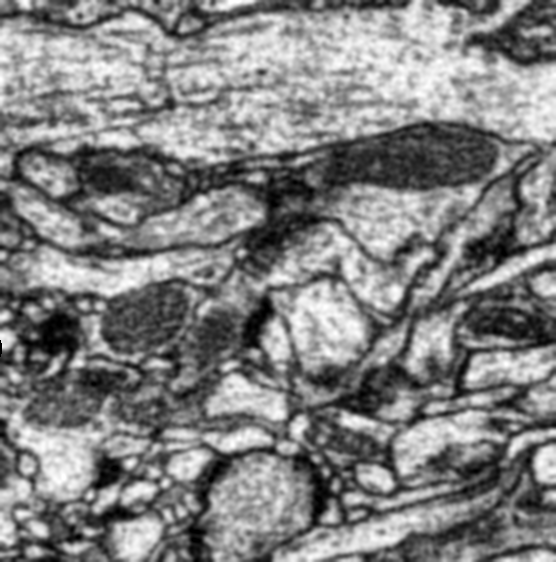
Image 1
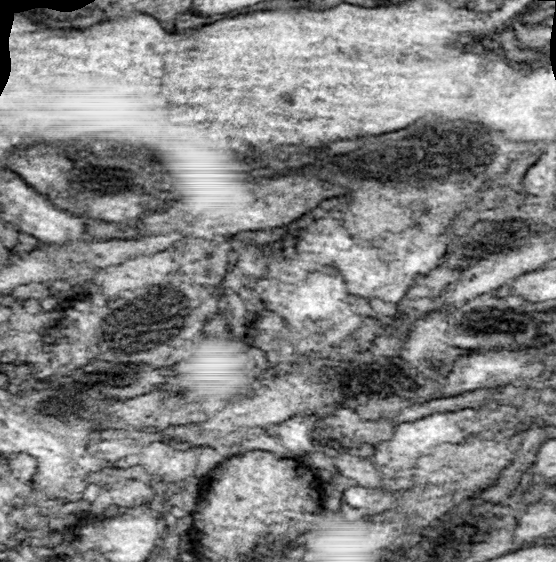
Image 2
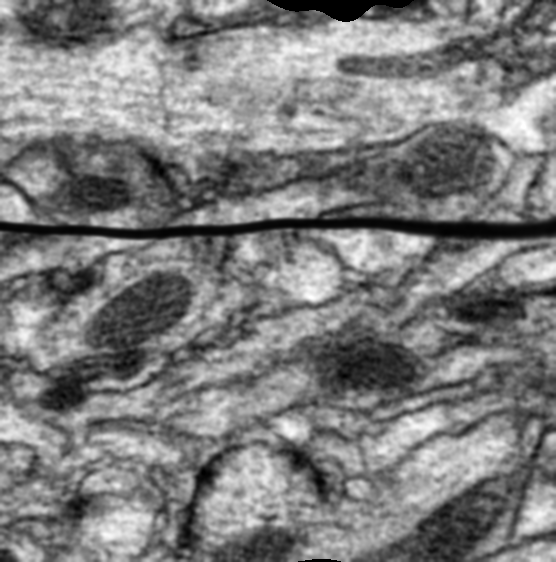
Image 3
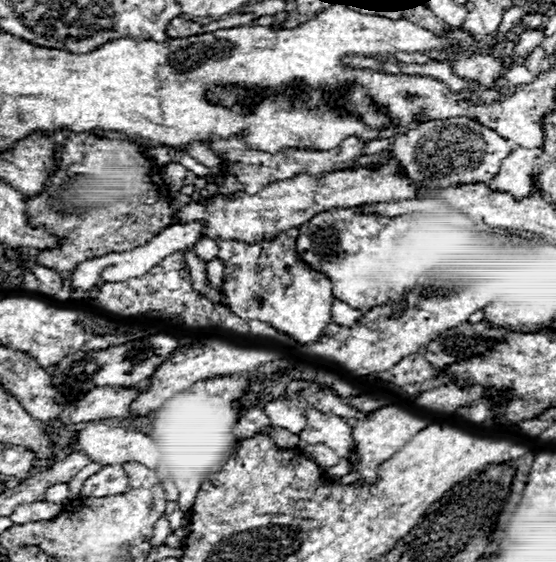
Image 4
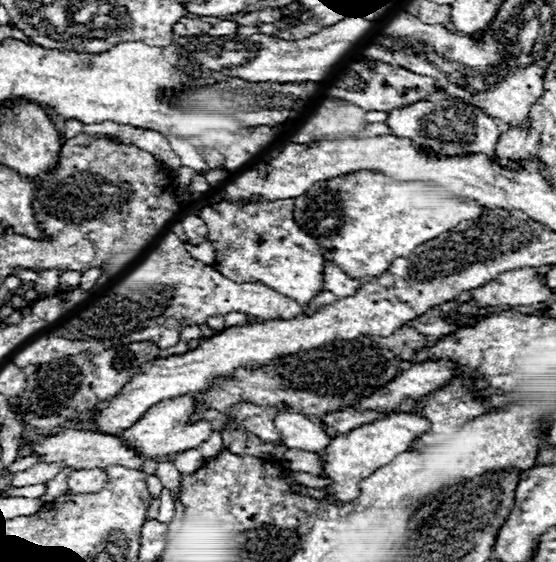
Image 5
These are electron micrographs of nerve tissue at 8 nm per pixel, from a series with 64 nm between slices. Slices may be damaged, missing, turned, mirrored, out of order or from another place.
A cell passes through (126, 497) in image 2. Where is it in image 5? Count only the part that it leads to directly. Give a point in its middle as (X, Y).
(79, 481)

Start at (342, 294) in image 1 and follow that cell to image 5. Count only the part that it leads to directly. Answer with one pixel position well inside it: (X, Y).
(261, 243)

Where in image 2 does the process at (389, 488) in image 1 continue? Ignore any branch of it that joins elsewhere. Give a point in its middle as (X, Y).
(363, 474)

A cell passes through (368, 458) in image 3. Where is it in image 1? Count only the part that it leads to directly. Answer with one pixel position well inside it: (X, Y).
(412, 448)

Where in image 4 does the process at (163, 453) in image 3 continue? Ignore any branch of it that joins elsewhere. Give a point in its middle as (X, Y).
(103, 445)

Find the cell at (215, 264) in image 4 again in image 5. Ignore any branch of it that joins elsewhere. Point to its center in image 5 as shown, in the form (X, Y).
(206, 254)

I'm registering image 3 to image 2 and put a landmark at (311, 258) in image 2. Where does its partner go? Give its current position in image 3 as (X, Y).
(311, 245)

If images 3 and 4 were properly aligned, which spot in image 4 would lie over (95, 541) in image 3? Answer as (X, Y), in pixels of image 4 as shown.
(97, 544)

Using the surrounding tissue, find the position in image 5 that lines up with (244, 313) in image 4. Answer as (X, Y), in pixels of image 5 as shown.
(239, 279)

